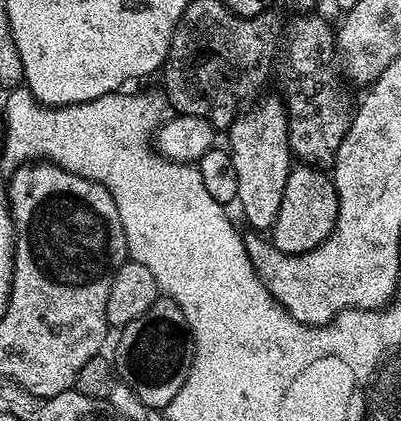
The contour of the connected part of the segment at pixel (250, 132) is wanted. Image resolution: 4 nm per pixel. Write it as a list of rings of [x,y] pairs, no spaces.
[[[277,94],[261,99],[254,101],[259,103],[251,102],[229,124],[228,150],[232,157],[232,165],[236,169],[236,181],[233,186],[236,188],[236,195],[238,191],[238,203],[242,206],[243,217],[251,223],[251,228],[270,229],[276,221],[276,213],[280,213],[280,201],[284,201],[284,185],[292,170],[292,154],[287,106]]]

